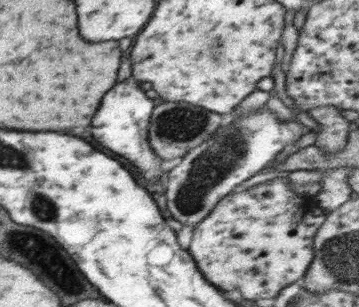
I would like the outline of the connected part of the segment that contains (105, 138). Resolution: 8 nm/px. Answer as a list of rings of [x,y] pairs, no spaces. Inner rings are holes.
[[[131,77],[119,85],[115,85],[105,97],[103,103],[99,107],[99,111],[95,113],[93,119],[93,137],[97,139],[97,143],[101,143],[103,147],[111,149],[113,153],[121,153],[121,157],[129,159],[143,175],[146,181],[150,181],[151,185],[155,185],[158,179],[165,179],[166,174],[162,169],[163,161],[154,153],[150,143],[148,142],[148,127],[152,116],[152,111],[157,101],[149,98],[145,91],[139,89],[138,83],[134,77]]]

